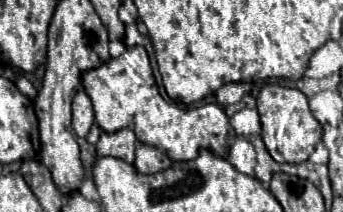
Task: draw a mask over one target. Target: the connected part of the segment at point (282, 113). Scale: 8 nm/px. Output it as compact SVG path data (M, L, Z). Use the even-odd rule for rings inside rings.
M265 84L257 96L257 110L261 116L261 126L263 126L261 138L263 138L269 154L273 156L273 160L279 164L305 162L309 158L309 154L315 150L315 144L321 140L321 134L323 134L321 124L313 118L311 110L309 110L307 96L297 88Z

